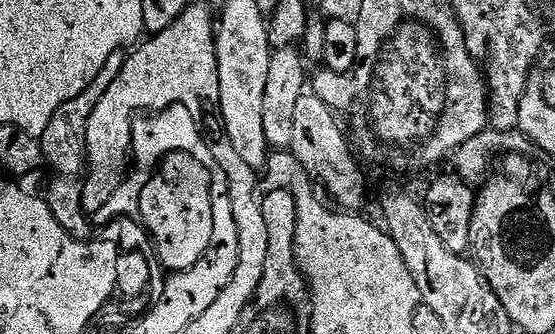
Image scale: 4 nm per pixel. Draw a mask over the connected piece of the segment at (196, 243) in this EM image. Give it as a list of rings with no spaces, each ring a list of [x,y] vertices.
[[[170,153],[155,170],[152,179],[144,187],[139,199],[140,219],[150,231],[161,263],[169,272],[191,269],[199,262],[212,241],[213,224],[210,173],[197,159],[187,153]]]

